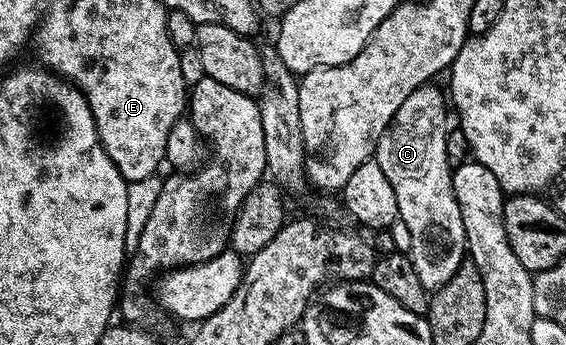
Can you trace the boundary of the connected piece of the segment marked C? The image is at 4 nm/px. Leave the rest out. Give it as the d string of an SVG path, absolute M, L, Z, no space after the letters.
M421 84L404 98L373 154L396 194L398 218L404 220L412 236L408 253L412 266L416 266L420 282L431 290L444 286L468 256L464 218L452 186L452 165L448 162L448 100L436 85Z

